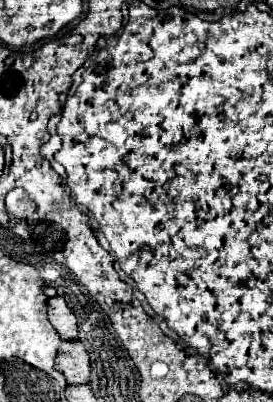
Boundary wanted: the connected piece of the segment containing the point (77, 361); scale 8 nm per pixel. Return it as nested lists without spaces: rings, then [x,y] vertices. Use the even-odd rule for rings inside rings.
[[[61,339],[55,367],[65,375],[67,383],[89,383],[89,355],[79,339]]]

